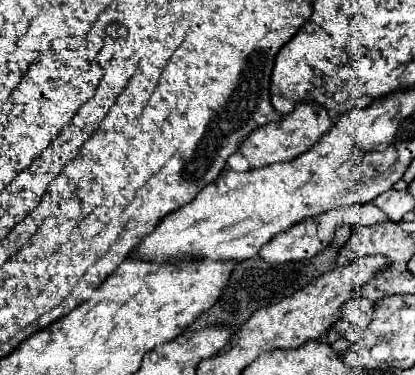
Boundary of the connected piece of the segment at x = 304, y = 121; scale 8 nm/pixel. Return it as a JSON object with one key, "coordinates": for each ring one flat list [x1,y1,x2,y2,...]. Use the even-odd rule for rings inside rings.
{"coordinates":[[300,102,282,120,268,122,264,126,252,130,252,134,240,144,238,154,242,154,250,162,252,168,262,168,262,166,268,166,268,164,274,164,274,162,292,160,292,158,304,154,306,150,310,150,310,146,314,142,318,142,318,138,322,134,326,134,330,126,332,126,332,120,322,106,318,106,314,102]]}

